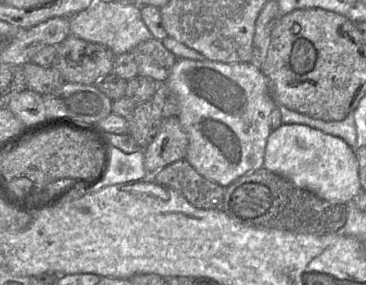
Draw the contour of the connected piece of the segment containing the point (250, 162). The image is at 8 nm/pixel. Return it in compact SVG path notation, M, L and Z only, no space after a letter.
M177 59L165 82L178 98L178 118L189 138L185 159L197 173L226 188L238 178L263 167L267 139L271 133L270 114L277 104L260 67L249 62Z

